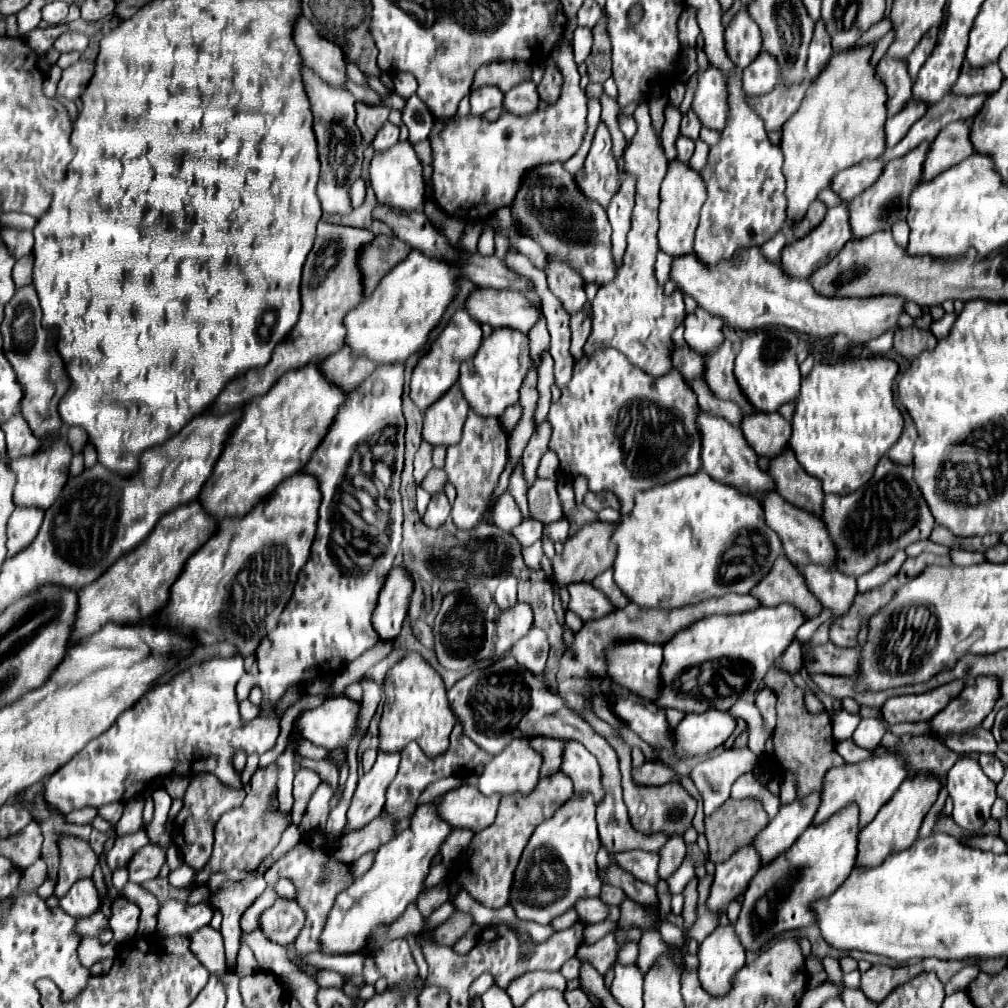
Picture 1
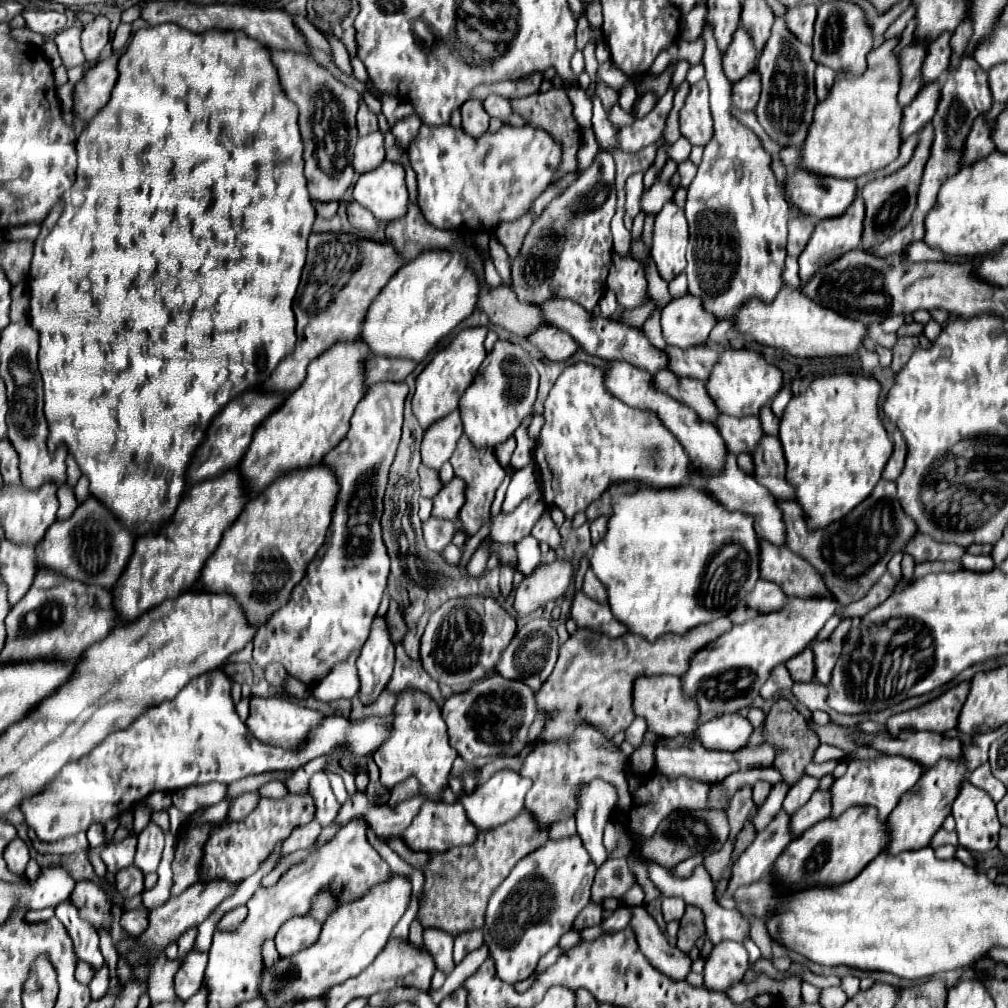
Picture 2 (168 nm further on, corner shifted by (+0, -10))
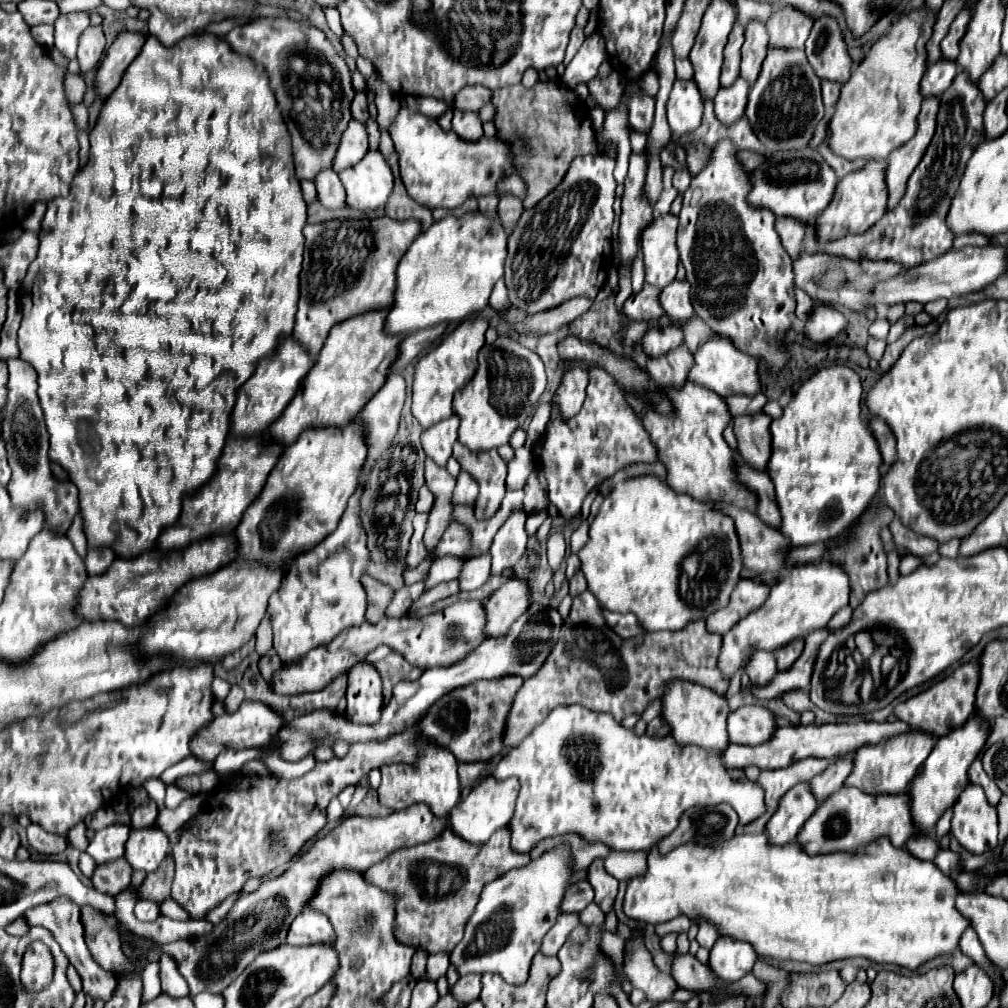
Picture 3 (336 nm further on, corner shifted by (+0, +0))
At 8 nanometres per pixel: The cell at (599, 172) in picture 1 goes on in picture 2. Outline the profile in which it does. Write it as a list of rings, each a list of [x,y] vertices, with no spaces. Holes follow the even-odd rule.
[[[598,154],[594,162],[578,176],[576,182],[572,182],[558,198],[554,198],[548,208],[534,220],[526,240],[524,240],[524,252],[512,260],[512,288],[518,296],[518,300],[524,300],[528,304],[540,304],[546,298],[558,296],[558,298],[570,298],[584,306],[588,312],[594,310],[598,304],[600,296],[606,290],[606,276],[608,276],[608,266],[610,266],[610,252],[612,252],[612,232],[610,232],[610,220],[616,212],[616,186],[614,186],[614,160],[610,154]],[[540,244],[554,244],[548,248],[556,248],[554,262],[552,262],[552,272],[546,276],[536,274],[534,270],[534,254],[530,252],[532,248]]]

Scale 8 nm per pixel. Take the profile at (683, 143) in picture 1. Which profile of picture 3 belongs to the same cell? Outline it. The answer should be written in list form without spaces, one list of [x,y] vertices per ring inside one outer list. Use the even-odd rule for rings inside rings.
[[[688,170],[676,172],[676,174],[674,174],[674,178],[672,178],[672,184],[674,184],[674,188],[676,188],[680,194],[684,194],[684,192],[686,192],[686,188],[690,186],[690,174],[688,174]]]

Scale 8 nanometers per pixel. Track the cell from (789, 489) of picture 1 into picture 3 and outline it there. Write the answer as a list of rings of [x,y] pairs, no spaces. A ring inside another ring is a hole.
[[[764,412],[734,416],[732,420],[738,440],[738,452],[756,470],[766,470],[770,458],[770,422],[772,418]]]

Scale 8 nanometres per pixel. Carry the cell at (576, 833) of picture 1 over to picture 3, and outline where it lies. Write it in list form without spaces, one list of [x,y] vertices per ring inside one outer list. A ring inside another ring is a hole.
[[[560,846],[532,860],[528,866],[506,872],[484,888],[474,914],[466,922],[462,942],[450,952],[450,964],[460,976],[468,972],[496,972],[508,984],[526,982],[530,960],[558,918],[558,906],[572,876],[568,862],[570,850],[568,846]]]

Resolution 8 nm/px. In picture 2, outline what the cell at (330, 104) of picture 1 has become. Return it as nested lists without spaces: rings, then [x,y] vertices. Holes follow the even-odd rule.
[[[272,50],[272,60],[278,68],[282,88],[286,96],[300,110],[300,132],[304,142],[304,160],[306,160],[306,178],[310,198],[316,202],[342,200],[350,188],[356,172],[352,168],[354,144],[358,142],[356,130],[356,110],[358,110],[358,92],[338,82],[330,72],[318,66],[310,56],[298,52]],[[320,108],[320,114],[318,114]]]

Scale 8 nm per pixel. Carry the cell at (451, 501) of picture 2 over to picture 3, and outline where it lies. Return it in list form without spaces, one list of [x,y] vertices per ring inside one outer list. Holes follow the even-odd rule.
[[[460,472],[454,488],[454,504],[474,504],[478,498],[478,484],[466,472]]]

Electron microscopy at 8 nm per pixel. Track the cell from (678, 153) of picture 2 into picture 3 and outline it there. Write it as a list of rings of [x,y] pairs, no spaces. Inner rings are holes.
[[[631,128],[630,141],[631,141],[631,147],[633,152],[643,153],[644,148],[646,148],[646,145],[647,145],[648,135],[647,133],[640,133],[640,132],[634,131]]]

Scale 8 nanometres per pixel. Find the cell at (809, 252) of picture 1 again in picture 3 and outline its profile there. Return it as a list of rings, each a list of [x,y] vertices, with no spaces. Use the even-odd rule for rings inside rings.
[[[870,160],[860,170],[846,174],[844,178],[838,180],[830,206],[816,218],[814,224],[818,242],[824,244],[830,240],[844,238],[846,234],[862,234],[884,216],[886,212],[886,174],[882,174],[884,168],[886,160]]]

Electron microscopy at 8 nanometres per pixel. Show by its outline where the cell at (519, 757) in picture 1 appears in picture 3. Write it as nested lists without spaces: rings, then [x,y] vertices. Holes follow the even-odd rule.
[[[492,776],[486,778],[482,784],[478,784],[464,800],[452,810],[450,816],[450,828],[454,834],[464,838],[470,844],[486,844],[490,836],[508,826],[510,818],[514,816],[514,806],[516,806],[516,796],[518,796],[520,784],[516,778],[508,778],[504,782],[496,782]]]

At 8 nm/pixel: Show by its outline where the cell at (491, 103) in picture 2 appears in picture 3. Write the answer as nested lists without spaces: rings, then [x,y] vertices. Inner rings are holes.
[[[466,86],[456,94],[456,98],[452,102],[452,108],[454,110],[476,112],[486,102],[490,102],[490,90],[488,88],[484,88],[484,86]]]

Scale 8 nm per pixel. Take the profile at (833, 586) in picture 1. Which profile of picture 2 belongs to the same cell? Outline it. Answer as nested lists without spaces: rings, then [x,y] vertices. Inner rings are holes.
[[[760,540],[760,578],[780,584],[790,598],[830,596],[834,600],[822,576],[814,572],[814,566],[802,560],[802,556],[794,556],[788,548],[774,546],[766,540]]]

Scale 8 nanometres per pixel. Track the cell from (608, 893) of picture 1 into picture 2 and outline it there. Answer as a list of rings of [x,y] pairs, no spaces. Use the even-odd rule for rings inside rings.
[[[590,902],[574,920],[574,928],[586,928],[586,926],[598,926],[602,922],[602,914],[604,914],[604,906],[602,904],[594,904]]]

